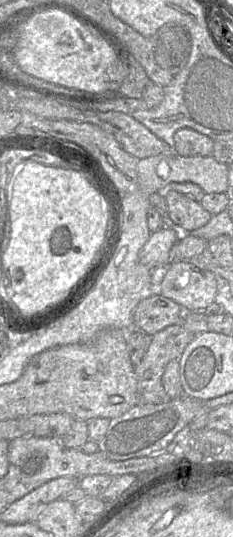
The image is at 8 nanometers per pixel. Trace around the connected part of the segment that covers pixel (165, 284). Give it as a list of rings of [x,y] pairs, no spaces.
[[[187,261],[170,263],[163,270],[153,271],[153,287],[166,298],[179,304],[184,311],[202,312],[215,301],[217,280],[215,274]]]

